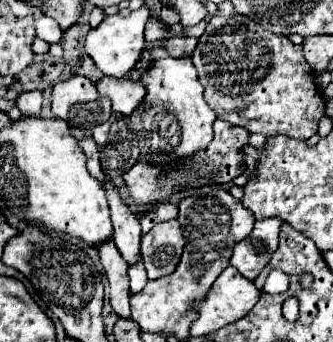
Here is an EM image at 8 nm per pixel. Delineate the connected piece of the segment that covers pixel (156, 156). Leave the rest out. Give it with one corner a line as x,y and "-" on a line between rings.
149,17
145,39
151,51
151,67
141,79
147,93
143,103
139,103
139,107
131,113
131,121
139,139
141,161
151,165
167,165
177,157
187,157
207,147
213,139
213,121
217,119
215,111
203,99
203,85
197,79
191,57
183,55
181,59
175,59
173,55
167,55
167,49
163,47
167,31
167,23

